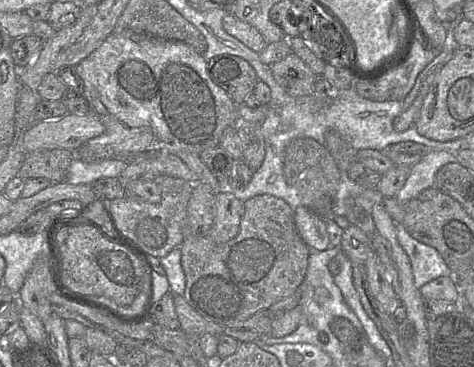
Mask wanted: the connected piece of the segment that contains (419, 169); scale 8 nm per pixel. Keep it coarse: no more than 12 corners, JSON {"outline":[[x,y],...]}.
{"outline":[[427,151],[395,195],[404,204],[434,187],[437,171],[456,156]]}

